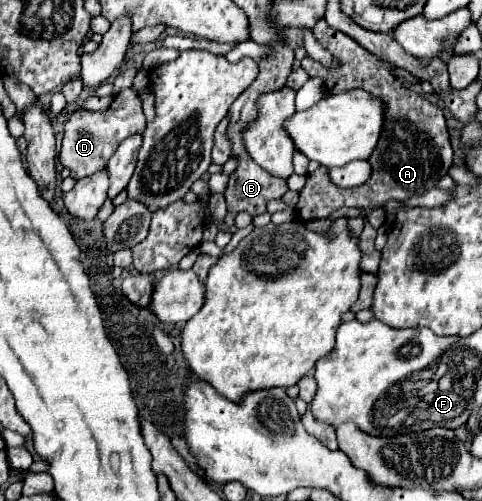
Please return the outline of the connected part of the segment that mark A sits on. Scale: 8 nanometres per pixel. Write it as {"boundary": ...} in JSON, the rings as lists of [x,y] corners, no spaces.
{"boundary":[[[320,18],[314,24],[312,34],[336,58],[338,68],[324,68],[320,62],[312,60],[310,56],[302,58],[302,68],[310,76],[322,78],[330,94],[348,92],[352,88],[364,88],[374,96],[382,98],[386,104],[386,122],[384,122],[384,136],[380,136],[380,142],[370,156],[370,164],[372,164],[370,180],[358,188],[338,188],[330,180],[328,168],[318,166],[318,170],[308,174],[306,186],[300,192],[300,200],[296,204],[296,212],[300,214],[300,218],[302,220],[326,218],[342,206],[374,210],[374,208],[380,208],[388,198],[408,200],[412,196],[418,196],[434,188],[438,180],[448,174],[452,166],[452,148],[448,140],[444,112],[430,100],[422,98],[418,92],[406,88],[394,76],[396,66],[392,62],[376,58],[360,44],[356,44],[350,36],[330,28],[324,18]]]}

